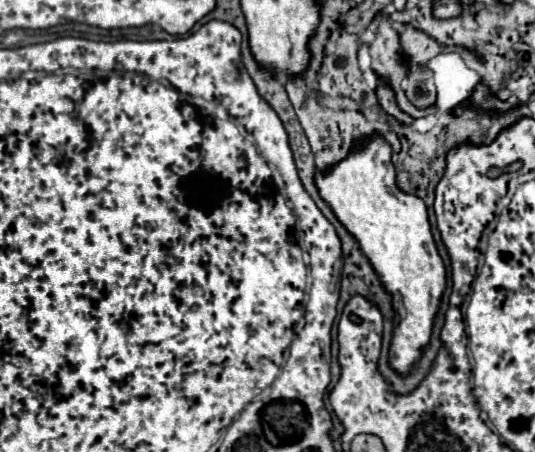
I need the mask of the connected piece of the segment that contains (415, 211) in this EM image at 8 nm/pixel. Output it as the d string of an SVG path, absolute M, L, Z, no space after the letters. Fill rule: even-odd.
M370 134L366 142L356 138L344 160L314 172L314 184L336 218L358 240L360 250L368 256L384 288L394 298L396 318L390 364L398 372L408 372L430 340L434 314L446 286L446 270L430 232L426 206L418 196L398 188L392 146L382 134Z

